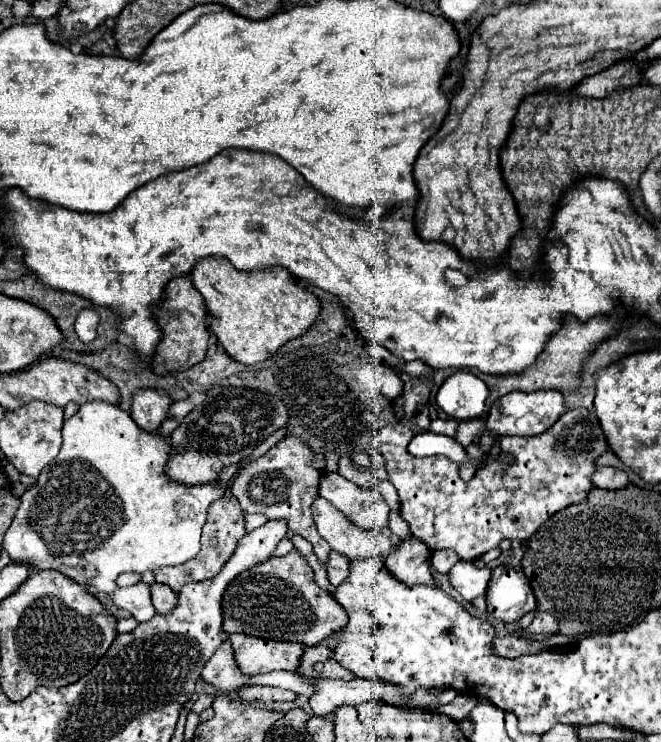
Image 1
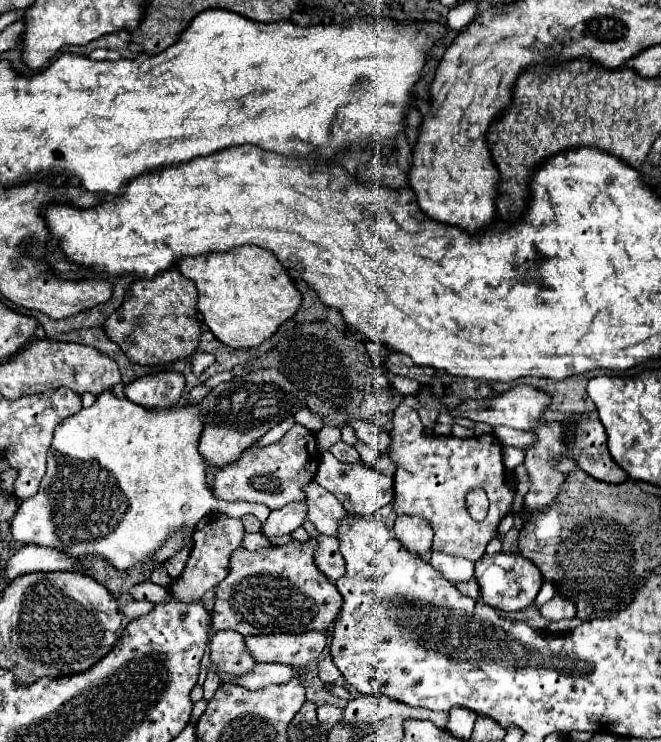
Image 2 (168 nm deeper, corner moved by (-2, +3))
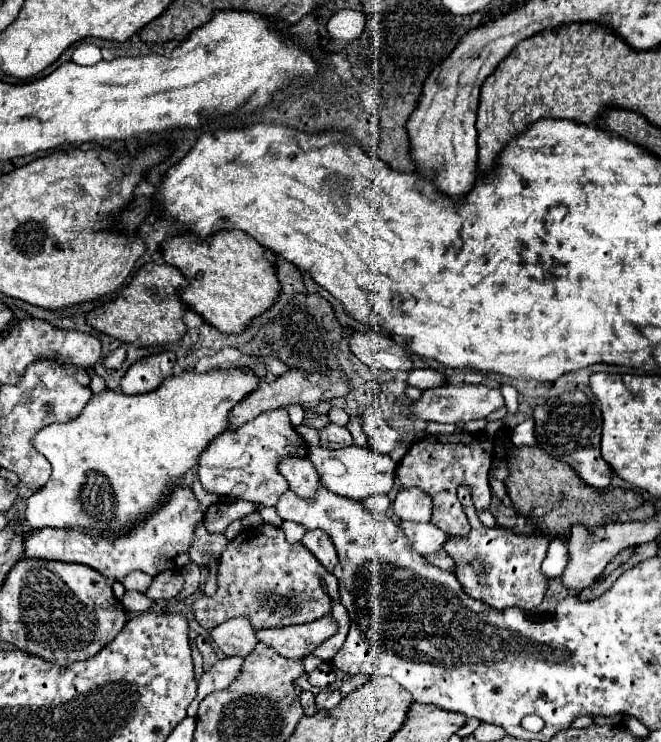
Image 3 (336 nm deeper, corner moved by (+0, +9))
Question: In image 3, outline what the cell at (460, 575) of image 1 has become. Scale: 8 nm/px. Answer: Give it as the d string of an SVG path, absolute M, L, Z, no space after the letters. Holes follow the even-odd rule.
M400 521L402 531L406 533L406 537L410 539L412 547L420 553L434 553L440 551L442 545L446 543L448 535L444 535L444 531L440 531L436 525L432 523L412 523L412 521Z

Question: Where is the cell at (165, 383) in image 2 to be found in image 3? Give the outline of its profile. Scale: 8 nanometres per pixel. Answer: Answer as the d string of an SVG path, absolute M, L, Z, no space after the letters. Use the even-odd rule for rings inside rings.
M162 351L136 361L122 377L122 393L150 393L160 387L160 383L172 375L176 363L174 351Z

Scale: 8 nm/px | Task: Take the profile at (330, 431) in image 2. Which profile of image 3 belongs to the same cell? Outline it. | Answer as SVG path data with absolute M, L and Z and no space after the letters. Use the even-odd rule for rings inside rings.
M308 413L308 417L304 419L302 425L306 427L314 427L314 429L320 429L320 427L326 427L330 423L328 415L318 415L318 413Z

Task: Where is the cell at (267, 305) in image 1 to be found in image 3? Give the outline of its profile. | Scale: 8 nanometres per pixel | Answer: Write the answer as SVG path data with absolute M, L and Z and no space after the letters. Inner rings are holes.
M218 231L206 239L198 239L194 233L168 237L162 241L162 257L188 279L188 287L180 293L182 301L222 333L246 329L280 295L270 251L242 231Z

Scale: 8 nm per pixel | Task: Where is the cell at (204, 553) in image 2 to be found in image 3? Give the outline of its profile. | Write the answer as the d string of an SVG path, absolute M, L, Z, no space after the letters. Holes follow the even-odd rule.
M232 501L232 503L214 503L208 507L206 511L206 531L208 533L222 533L232 521L236 519L244 519L246 515L256 511L256 503L248 503L248 501Z

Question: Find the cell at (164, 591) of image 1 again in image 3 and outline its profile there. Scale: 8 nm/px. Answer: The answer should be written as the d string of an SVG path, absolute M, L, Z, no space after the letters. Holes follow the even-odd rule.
M132 571L132 573L128 573L128 577L122 579L122 585L126 589L134 589L134 591L142 591L142 593L150 587L150 583L152 583L152 577L144 575L142 571Z

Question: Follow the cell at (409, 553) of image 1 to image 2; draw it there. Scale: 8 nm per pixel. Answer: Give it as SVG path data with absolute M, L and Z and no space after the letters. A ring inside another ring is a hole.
M398 517L394 523L394 539L406 545L410 553L424 557L432 549L432 529L430 523L420 517Z

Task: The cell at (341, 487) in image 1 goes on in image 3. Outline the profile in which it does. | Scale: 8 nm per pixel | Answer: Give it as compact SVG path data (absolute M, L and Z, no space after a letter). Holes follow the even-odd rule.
M310 447L308 459L314 463L320 481L334 493L342 497L350 497L356 501L364 501L372 493L388 493L394 485L394 471L398 467L390 455L378 453L374 447L344 447L344 449L324 449L324 447Z

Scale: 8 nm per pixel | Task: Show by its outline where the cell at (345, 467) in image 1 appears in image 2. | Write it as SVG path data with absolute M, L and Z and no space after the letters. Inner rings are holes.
M338 441L338 443L334 445L334 449L330 449L330 453L332 453L338 461L342 461L342 463L350 463L350 465L362 463L358 451L356 451L352 445L344 443L344 441Z

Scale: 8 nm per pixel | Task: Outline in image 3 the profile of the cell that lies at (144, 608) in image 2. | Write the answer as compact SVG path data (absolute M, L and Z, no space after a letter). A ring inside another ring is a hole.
M166 571L166 573L160 573L154 577L152 585L148 587L146 595L154 601L160 601L160 599L172 599L176 597L180 591L182 591L182 585L184 585L184 577L180 571Z

